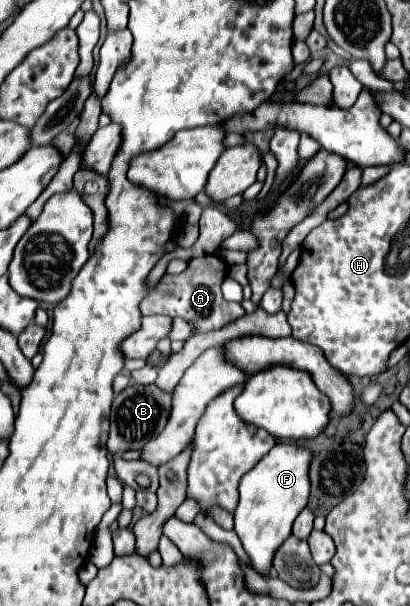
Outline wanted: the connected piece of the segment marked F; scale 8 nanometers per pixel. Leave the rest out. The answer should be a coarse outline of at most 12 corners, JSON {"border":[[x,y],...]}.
{"border":[[275,447],[241,477],[235,533],[257,571],[309,501],[311,459]]}

